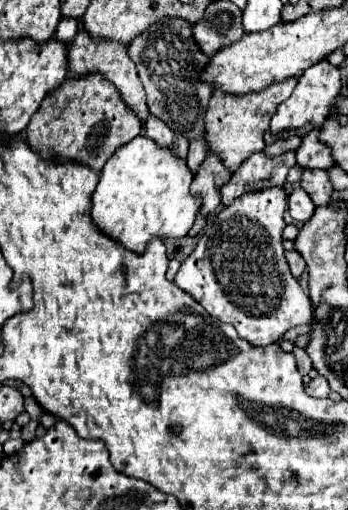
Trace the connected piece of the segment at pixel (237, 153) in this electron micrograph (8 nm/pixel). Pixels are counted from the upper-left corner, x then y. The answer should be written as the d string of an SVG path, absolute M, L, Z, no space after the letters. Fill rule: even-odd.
M288 77L282 83L270 83L270 87L246 93L246 95L230 95L222 91L214 91L208 103L208 111L204 117L206 123L206 141L208 149L216 151L228 171L236 171L244 159L248 159L254 151L262 151L266 147L264 133L270 127L270 117L274 115L276 107L292 93L296 87L296 77Z

